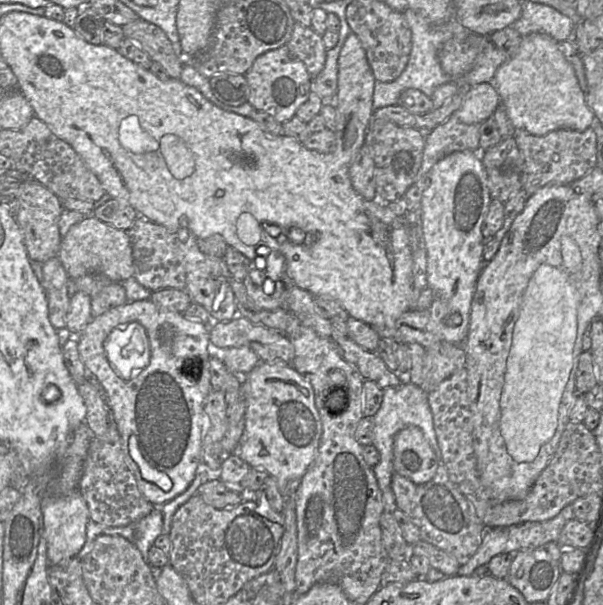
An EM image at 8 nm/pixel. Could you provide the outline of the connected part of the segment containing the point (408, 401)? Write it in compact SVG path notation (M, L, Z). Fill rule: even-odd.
M402 381L396 387L383 389L381 406L372 417L372 421L374 424L372 445L379 453L379 462L373 467L373 471L381 491L386 491L387 488L391 487L392 474L394 473L393 444L395 435L408 426L415 426L424 434L436 455L438 463L443 464L434 429L433 416L427 400L427 393L420 387L409 381Z

